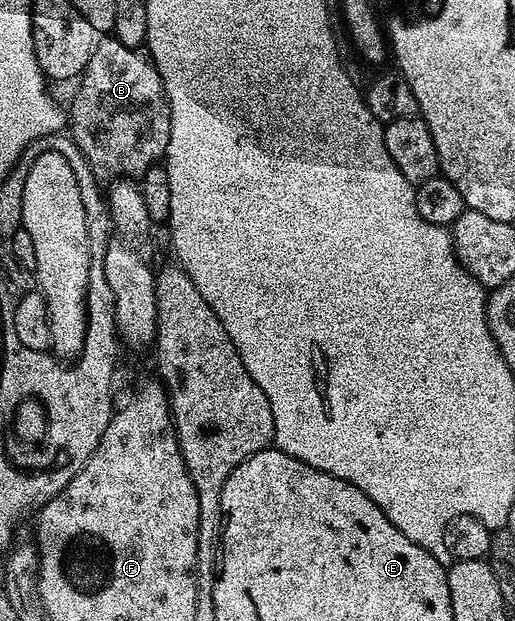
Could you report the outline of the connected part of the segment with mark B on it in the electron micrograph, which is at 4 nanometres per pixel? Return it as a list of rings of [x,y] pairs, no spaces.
[[[114,38],[98,39],[77,86],[73,105],[67,108],[67,132],[97,177],[139,178],[164,157],[171,138],[171,110],[161,75],[148,51],[125,46]]]

